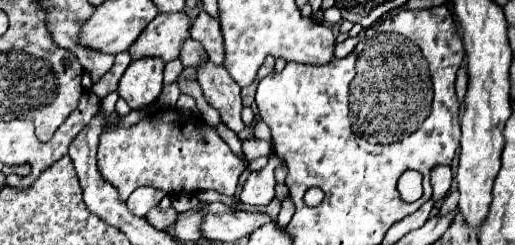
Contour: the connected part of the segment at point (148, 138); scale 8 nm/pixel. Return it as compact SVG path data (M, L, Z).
M168 108L162 110L162 116L146 118L130 128L116 128L110 122L110 128L100 136L98 170L102 180L112 184L120 200L126 202L140 186L160 188L166 194L218 190L232 196L246 164L232 154L228 144L216 134L216 128L204 126L200 130L194 120L184 118L176 108Z

